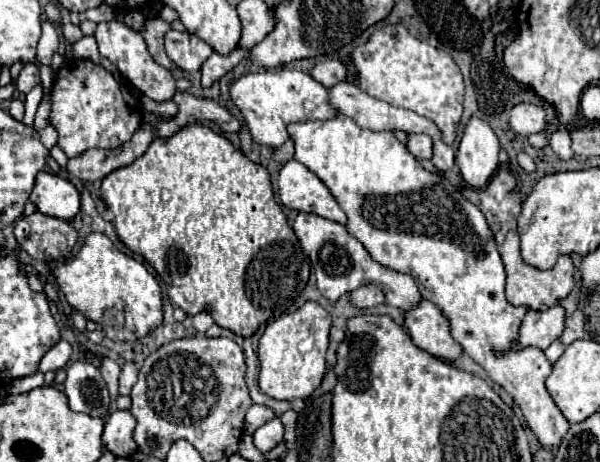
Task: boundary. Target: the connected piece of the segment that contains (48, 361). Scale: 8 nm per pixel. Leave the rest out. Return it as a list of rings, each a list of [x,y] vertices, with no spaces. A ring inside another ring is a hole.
[[[59,341],[55,343],[55,347],[51,347],[51,351],[47,351],[47,355],[41,359],[39,363],[39,371],[41,373],[47,373],[47,371],[57,371],[57,369],[63,369],[69,359],[71,359],[71,345],[67,341]]]

